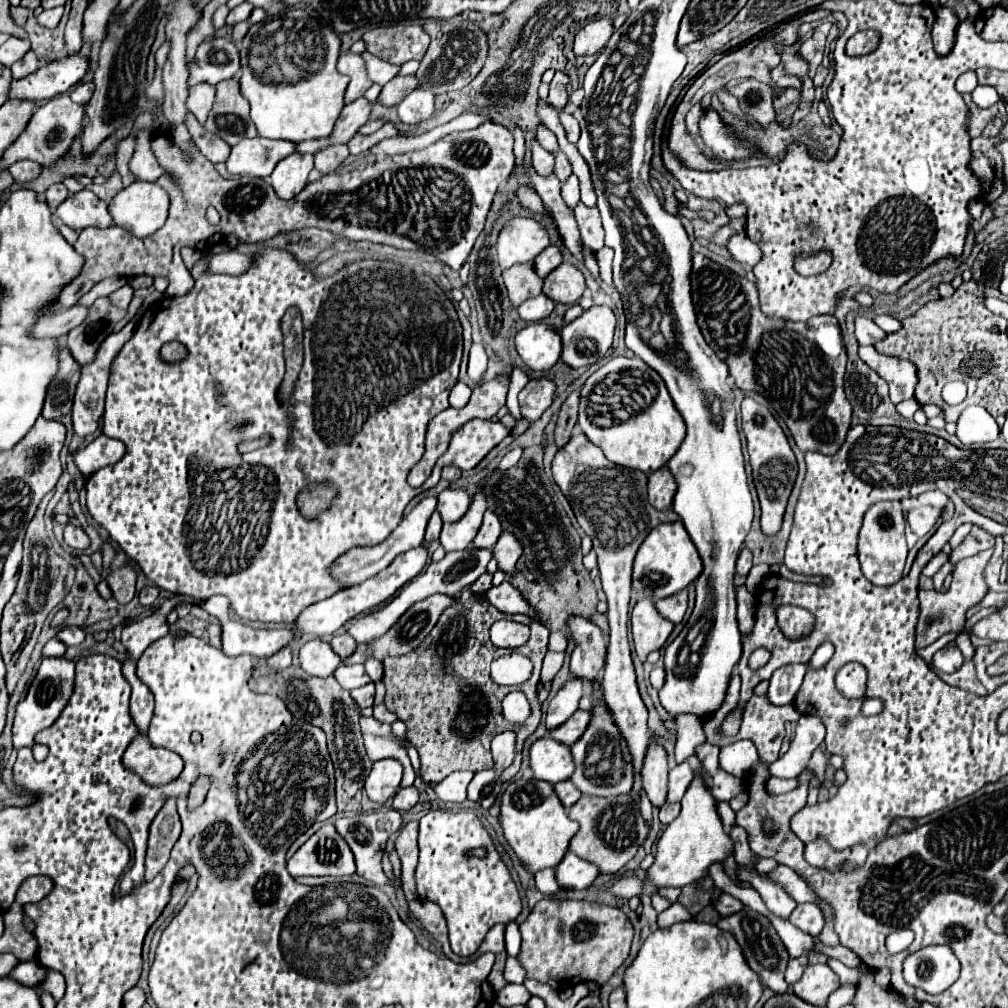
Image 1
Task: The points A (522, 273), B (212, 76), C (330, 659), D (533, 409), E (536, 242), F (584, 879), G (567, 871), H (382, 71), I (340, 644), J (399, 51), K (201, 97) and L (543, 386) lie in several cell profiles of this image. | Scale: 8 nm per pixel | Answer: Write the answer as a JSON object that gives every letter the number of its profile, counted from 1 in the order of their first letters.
{"A":1,"B":2,"C":3,"D":4,"E":5,"F":6,"G":6,"H":7,"I":8,"J":9,"K":10,"L":4}

